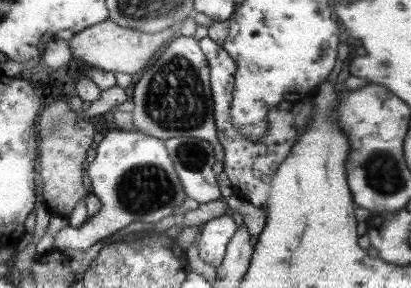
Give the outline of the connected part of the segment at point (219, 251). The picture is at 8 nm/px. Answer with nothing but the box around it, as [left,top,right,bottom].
[197,214,236,268]

